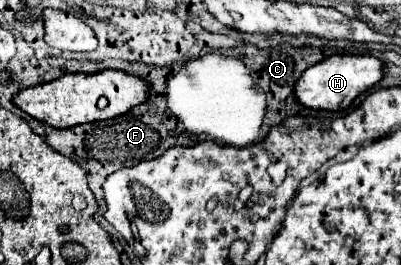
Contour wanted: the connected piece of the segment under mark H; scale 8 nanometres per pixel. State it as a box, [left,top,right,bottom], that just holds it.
[294,55,384,111]

